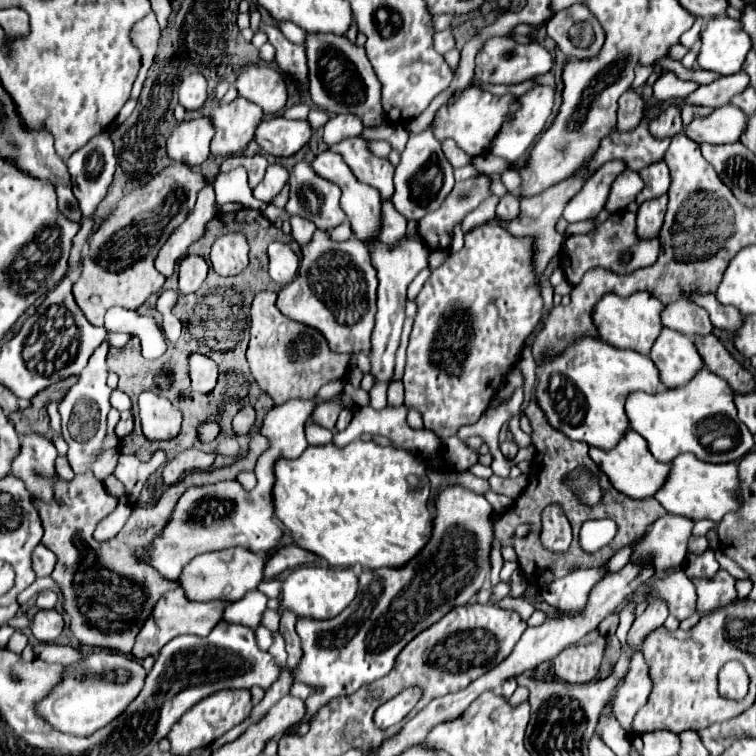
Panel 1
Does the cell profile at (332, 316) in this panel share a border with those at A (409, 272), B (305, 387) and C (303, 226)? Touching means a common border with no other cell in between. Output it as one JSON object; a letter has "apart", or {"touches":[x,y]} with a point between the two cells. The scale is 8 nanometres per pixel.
{"A":{"touches":[376,297]},"B":{"touches":[310,326]},"C":{"touches":[311,239]}}

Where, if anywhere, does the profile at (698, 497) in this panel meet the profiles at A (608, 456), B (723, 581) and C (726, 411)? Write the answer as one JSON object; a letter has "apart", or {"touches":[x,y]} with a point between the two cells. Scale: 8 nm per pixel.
{"A":{"touches":[664,481]},"B":"apart","C":{"touches":[701,459]}}

